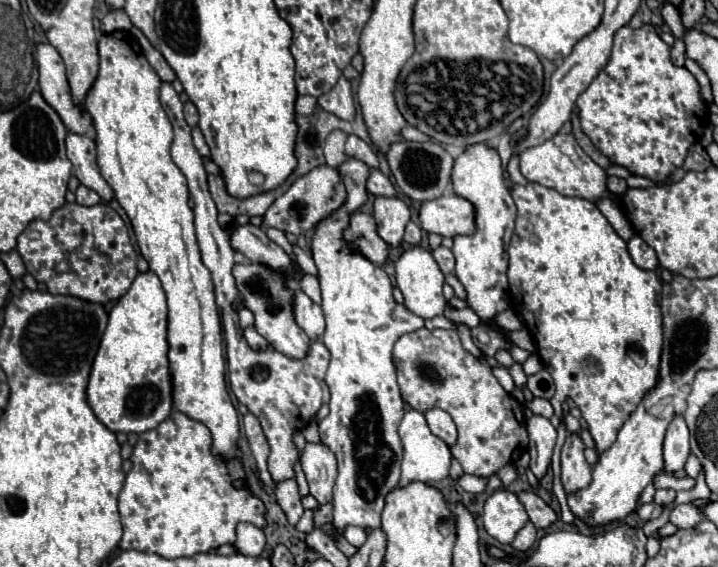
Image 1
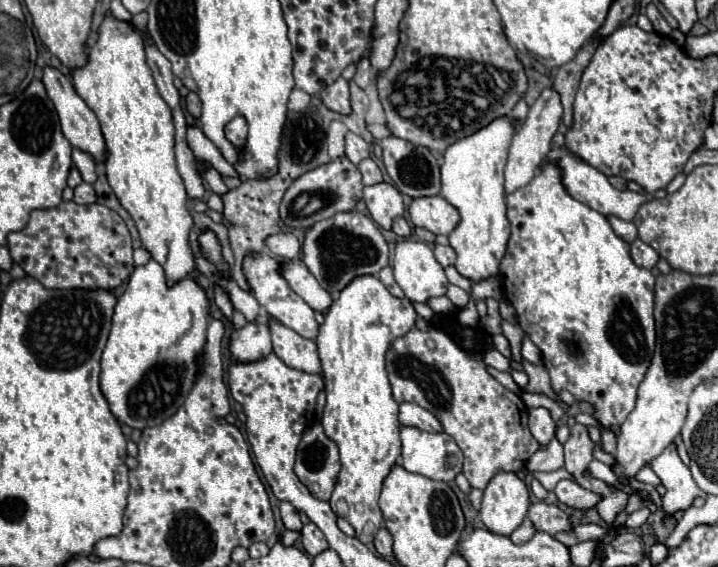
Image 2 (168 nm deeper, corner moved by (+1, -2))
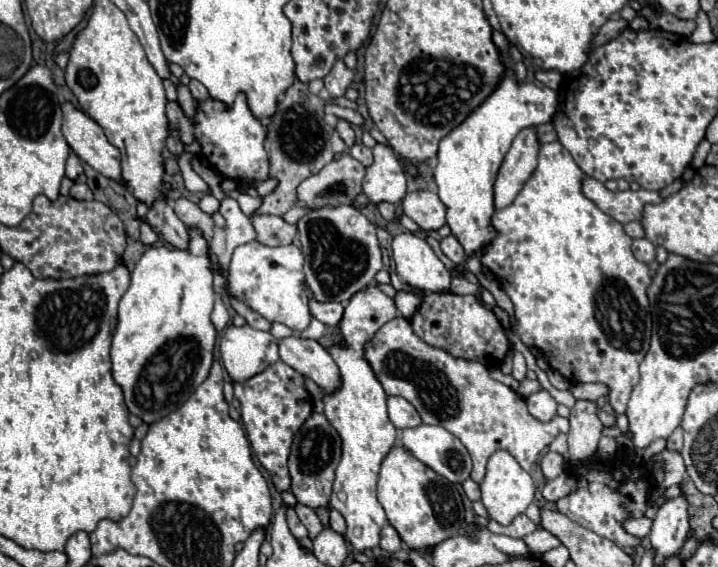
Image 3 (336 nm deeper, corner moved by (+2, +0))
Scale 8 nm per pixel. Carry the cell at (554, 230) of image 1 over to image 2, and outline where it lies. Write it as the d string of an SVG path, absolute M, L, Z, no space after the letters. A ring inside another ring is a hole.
M547 164L527 186L523 186L523 188L507 194L507 218L511 222L511 238L509 238L509 244L507 244L507 254L505 254L505 258L501 260L501 266L499 266L501 276L503 276L503 282L505 282L503 288L507 292L505 298L513 304L513 308L517 312L517 322L523 328L523 332L527 332L527 336L541 350L543 366L549 372L551 386L555 390L569 390L575 396L575 400L589 402L593 406L593 416L595 416L595 420L599 420L603 450L609 452L609 454L613 454L615 452L615 432L613 432L613 426L619 426L621 422L625 422L625 418L633 410L635 400L637 400L637 388L639 388L639 384L645 378L645 372L647 372L647 368L651 364L653 350L655 350L655 320L653 320L655 276L649 270L635 266L635 262L631 260L631 254L629 254L629 244L615 236L615 232L611 230L611 226L609 226L609 222L607 222L607 218L603 214L599 214L593 208L589 208L589 206L573 200L565 192L565 188L561 184L559 168L555 168L551 164Z

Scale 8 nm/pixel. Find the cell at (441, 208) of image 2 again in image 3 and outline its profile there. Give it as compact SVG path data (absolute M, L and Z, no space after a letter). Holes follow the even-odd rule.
M430 190L408 192L402 200L402 210L422 230L438 230L446 224L446 206Z

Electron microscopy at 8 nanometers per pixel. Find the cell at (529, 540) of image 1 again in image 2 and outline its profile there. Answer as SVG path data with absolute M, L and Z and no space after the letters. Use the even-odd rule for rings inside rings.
M525 518L523 524L521 524L521 526L519 526L519 528L517 528L509 538L511 538L513 544L525 544L525 542L529 542L529 540L533 538L533 534L535 534L535 528L533 528L531 520Z

